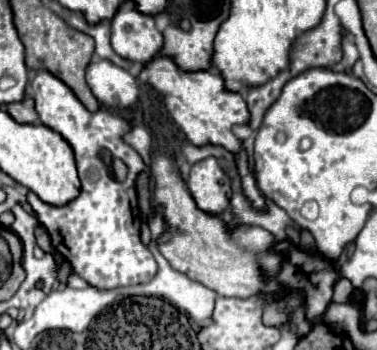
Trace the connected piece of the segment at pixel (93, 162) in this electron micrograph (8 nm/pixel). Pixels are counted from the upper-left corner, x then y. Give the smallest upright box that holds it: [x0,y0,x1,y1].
[27,70,157,290]

